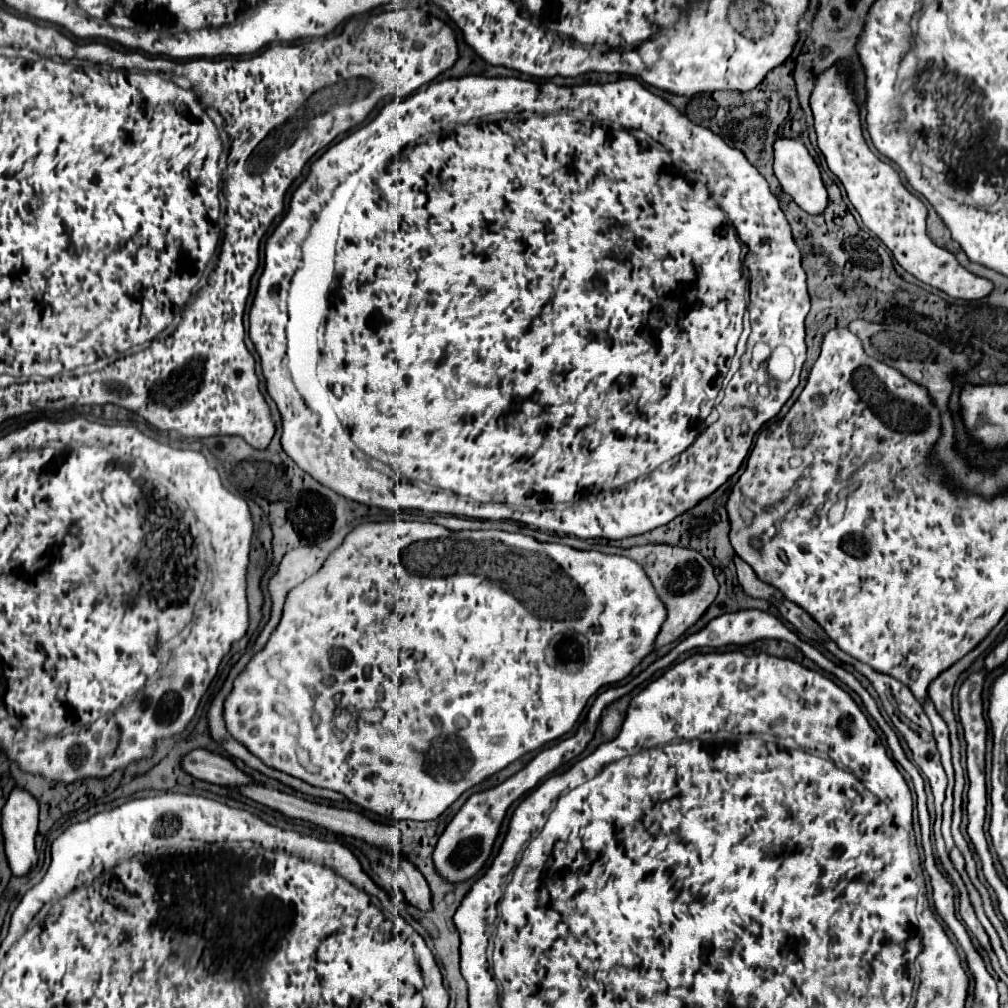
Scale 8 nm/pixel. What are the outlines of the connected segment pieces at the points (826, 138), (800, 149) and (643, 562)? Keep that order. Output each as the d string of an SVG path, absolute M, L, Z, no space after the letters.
M847 64L833 66L825 74L821 74L811 94L811 110L815 116L817 142L827 158L829 170L845 186L847 196L859 212L863 224L883 240L883 244L893 252L893 258L917 280L943 290L953 298L977 300L987 296L993 290L993 284L981 276L967 272L951 252L931 242L925 232L925 204L901 184L899 174L889 164L879 160L869 150L861 132L859 108L853 100L851 88L847 86L847 74Z
M781 138L775 142L775 164L773 164L775 176L781 184L781 188L795 200L795 204L805 210L807 214L821 214L827 208L827 190L821 182L819 166L815 164L813 156L807 152L801 140L793 138Z
M571 536L561 538L559 544L567 544L567 546L573 546L573 548L581 548L581 550L599 550L599 552L605 552L605 554L621 554L621 556L627 556L627 558L639 562L639 566L649 576L657 596L661 598L661 602L665 604L665 610L667 610L667 618L665 618L665 622L663 622L663 626L657 634L655 648L661 648L661 646L677 640L691 624L695 624L699 620L699 616L715 600L717 590L719 590L717 578L713 574L713 566L699 552L689 550L689 548L665 546L665 544L615 548L615 546L605 546L605 544L591 544L591 542L579 540L579 538L571 538Z

